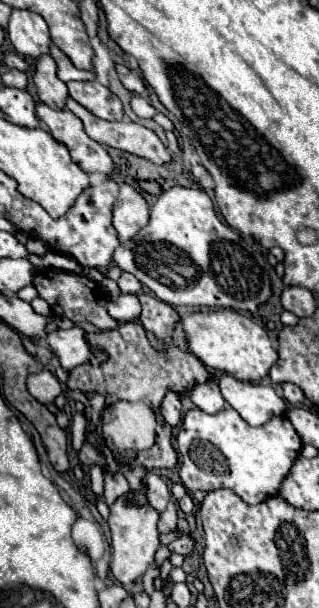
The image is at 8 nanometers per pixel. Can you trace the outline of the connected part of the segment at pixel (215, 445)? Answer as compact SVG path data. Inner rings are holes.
M227 404L217 414L207 414L199 408L193 408L185 414L179 434L177 434L177 454L179 454L179 476L183 486L189 492L211 492L217 488L229 488L233 490L243 502L247 504L259 504L271 496L277 494L281 480L287 476L293 460L297 458L301 450L301 438L297 436L293 424L287 420L285 414L273 416L267 424L253 428Z

